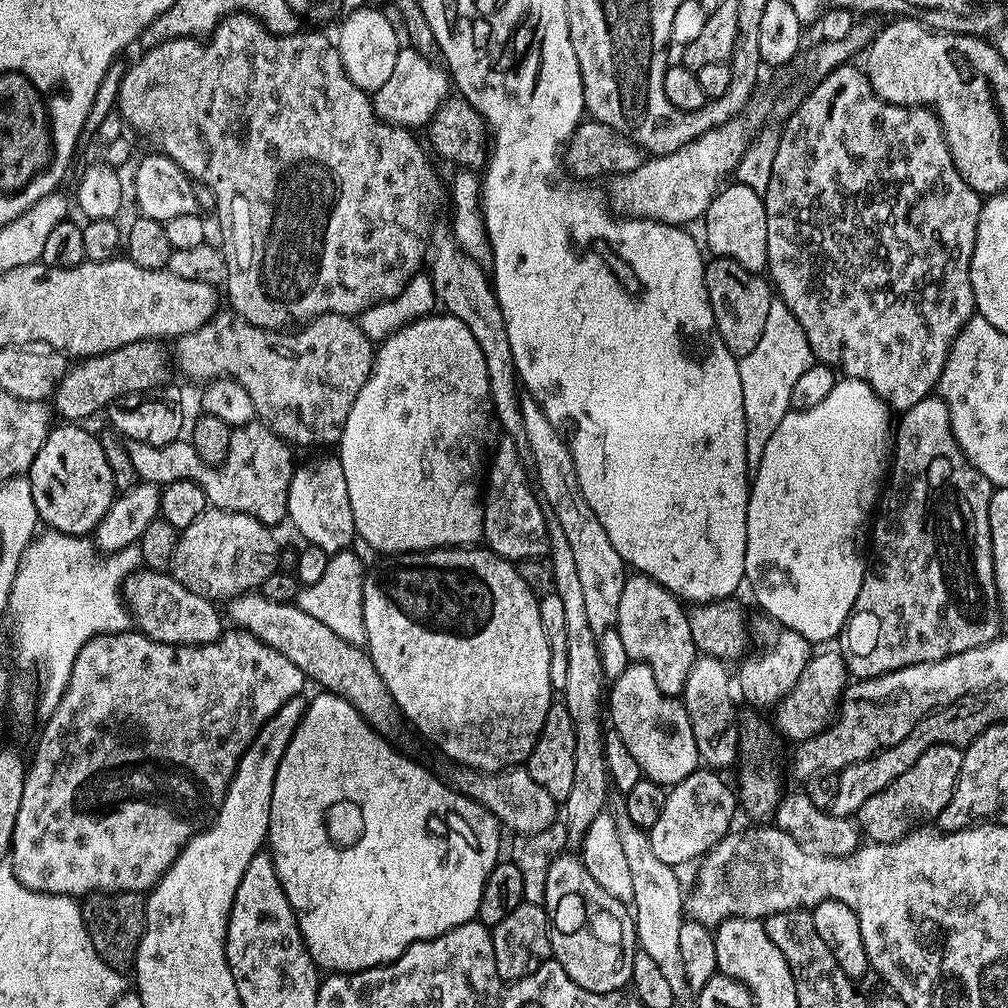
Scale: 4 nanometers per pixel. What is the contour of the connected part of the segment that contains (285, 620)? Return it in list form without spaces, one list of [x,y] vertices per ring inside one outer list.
[[[255,591],[234,596],[227,601],[226,616],[233,620],[237,629],[249,632],[258,637],[266,646],[278,650],[278,654],[286,654],[298,670],[309,681],[312,680],[325,692],[333,692],[342,697],[375,732],[385,738],[393,738],[400,732],[402,717],[390,690],[386,690],[386,682],[374,670],[374,662],[367,651],[359,644],[350,644],[338,638],[328,626],[314,618],[311,612],[296,607],[295,603],[279,604],[270,602]]]

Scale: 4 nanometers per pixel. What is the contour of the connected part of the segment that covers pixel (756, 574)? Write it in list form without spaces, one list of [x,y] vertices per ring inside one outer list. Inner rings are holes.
[[[837,379],[834,390],[826,394],[818,406],[810,406],[810,410],[789,410],[786,418],[774,430],[770,442],[766,442],[766,450],[762,453],[762,462],[755,465],[754,475],[750,480],[748,493],[748,509],[746,510],[746,562],[744,578],[747,587],[752,587],[760,608],[768,616],[773,616],[780,623],[781,629],[802,634],[813,645],[820,646],[823,640],[832,640],[843,633],[848,615],[852,612],[854,602],[858,598],[858,590],[862,590],[866,571],[866,545],[870,540],[870,517],[877,507],[890,472],[890,457],[894,452],[894,416],[882,397],[874,394],[872,387],[864,380]]]

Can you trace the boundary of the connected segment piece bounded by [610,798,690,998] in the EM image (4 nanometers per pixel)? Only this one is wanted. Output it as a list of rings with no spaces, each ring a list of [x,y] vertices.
[[[613,799],[610,811],[616,817],[618,839],[622,841],[622,851],[626,853],[626,863],[630,866],[630,879],[634,882],[634,894],[630,904],[634,909],[639,951],[654,958],[654,963],[670,982],[670,990],[674,990],[678,998],[684,998],[684,995],[689,995],[690,989],[686,982],[686,972],[682,970],[682,953],[678,951],[678,930],[686,919],[685,889],[680,889],[680,880],[676,877],[677,869],[655,857],[647,831],[630,822],[630,814],[626,814],[623,799]]]

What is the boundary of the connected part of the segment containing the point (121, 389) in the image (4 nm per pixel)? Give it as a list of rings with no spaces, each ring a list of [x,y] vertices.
[[[139,340],[118,346],[118,350],[103,352],[73,363],[50,397],[55,415],[64,422],[84,422],[87,416],[92,416],[95,412],[103,413],[113,400],[126,394],[149,392],[152,388],[167,385],[170,352],[164,346],[159,340]]]

